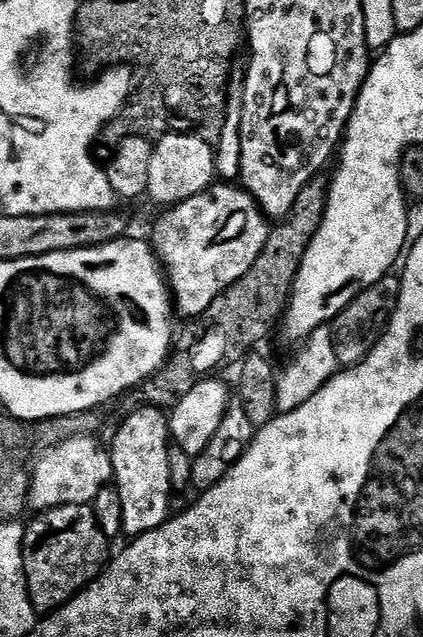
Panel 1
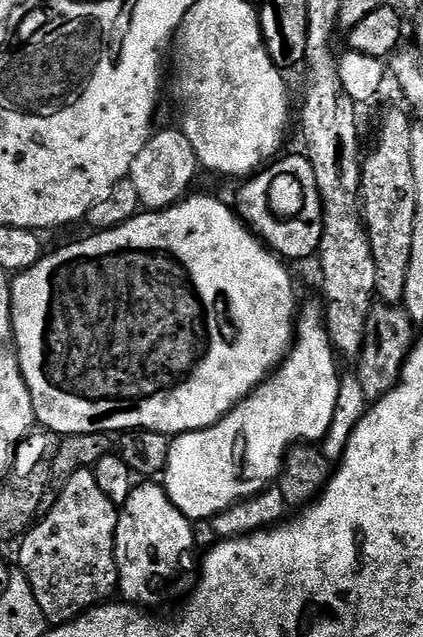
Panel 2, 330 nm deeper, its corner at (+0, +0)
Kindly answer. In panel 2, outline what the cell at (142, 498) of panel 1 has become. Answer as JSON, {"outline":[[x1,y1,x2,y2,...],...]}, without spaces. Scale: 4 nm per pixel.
{"outline":[[140,483,133,487,130,498,126,498,118,512,118,592,127,603,145,610,156,610,161,607,159,604,164,604,167,600,179,601,187,597,196,587,198,549,192,529,193,521,186,519,182,510,170,502,163,483]]}

